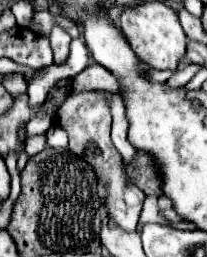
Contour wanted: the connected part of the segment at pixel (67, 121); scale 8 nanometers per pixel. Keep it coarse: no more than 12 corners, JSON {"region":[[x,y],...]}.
{"region":[[94,91],[70,93],[56,121],[68,149],[94,165],[120,229],[136,229],[146,195],[126,181],[110,141],[110,109]]}

